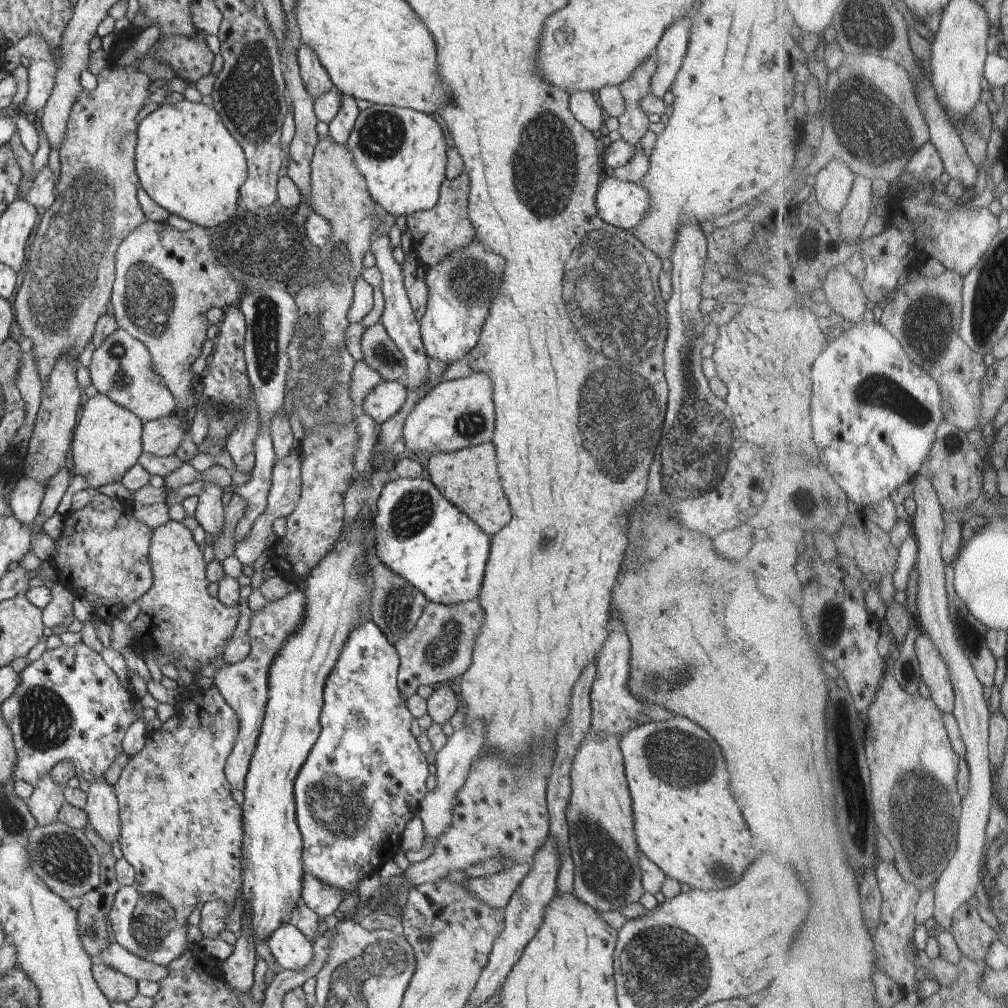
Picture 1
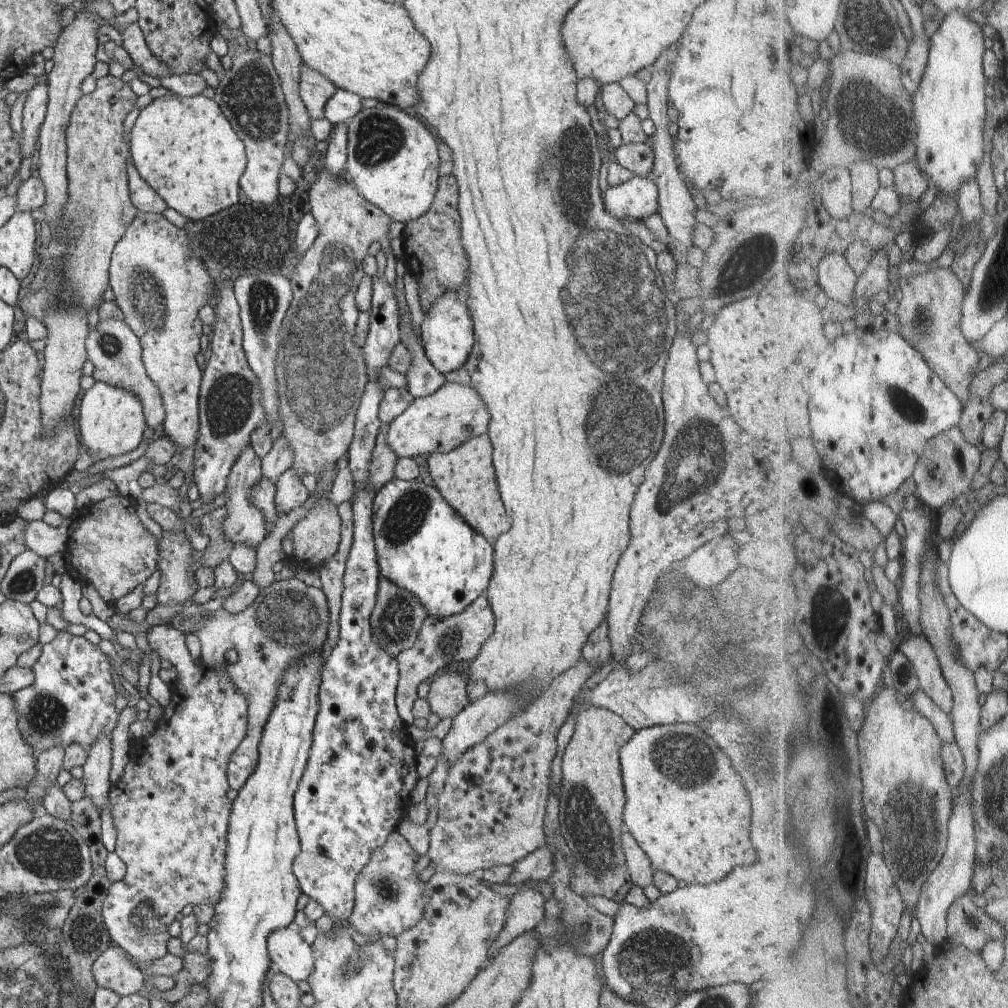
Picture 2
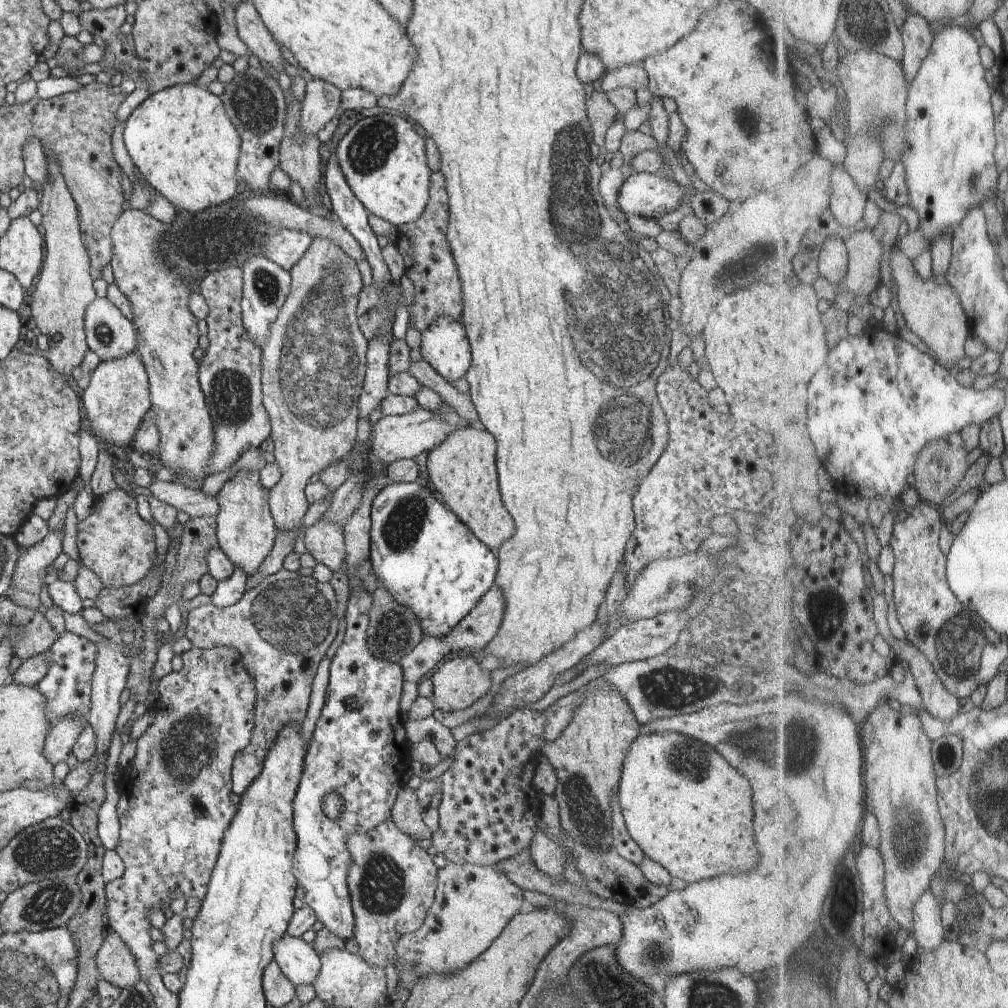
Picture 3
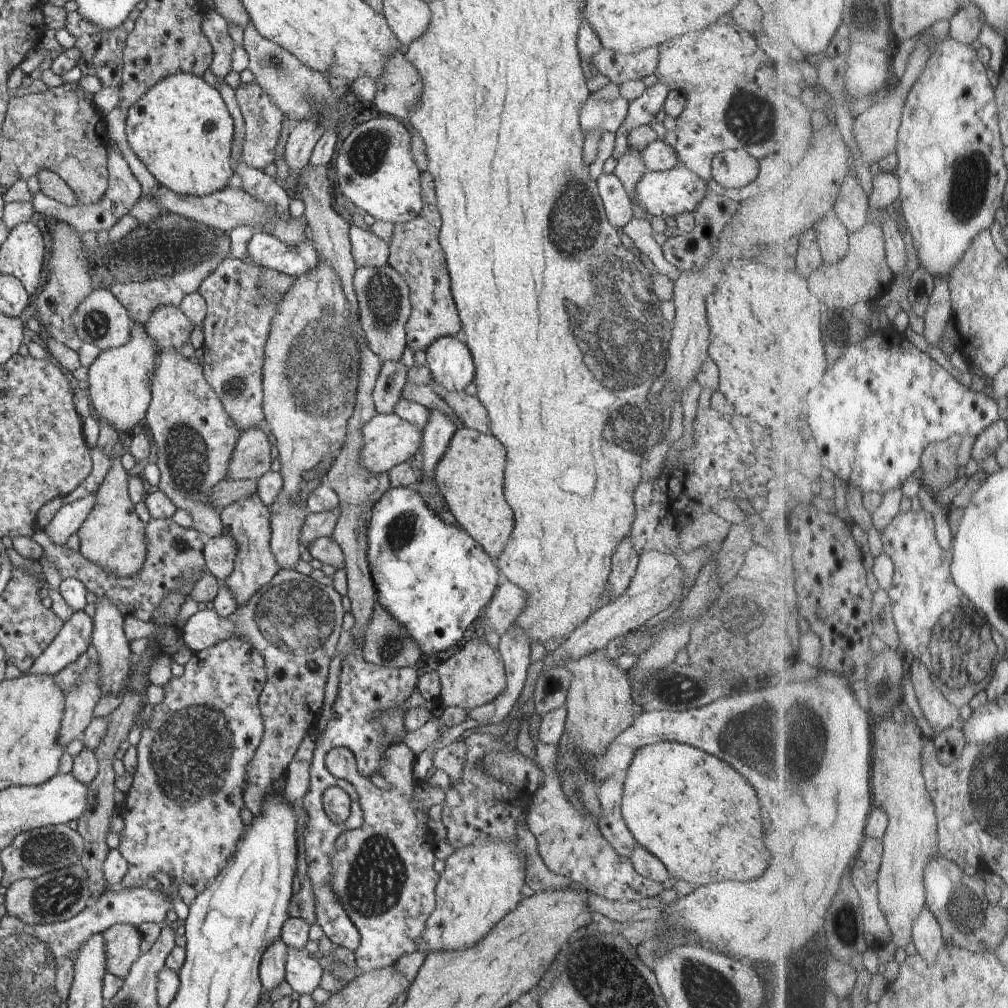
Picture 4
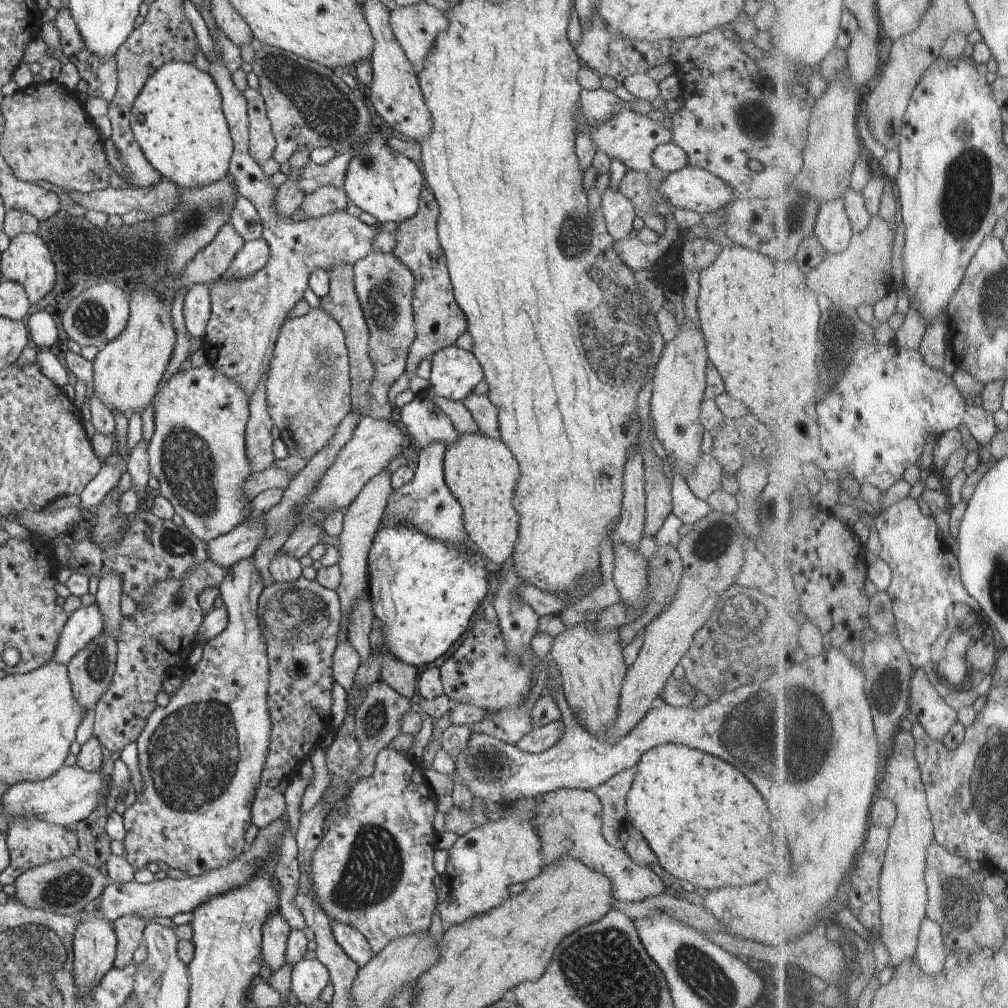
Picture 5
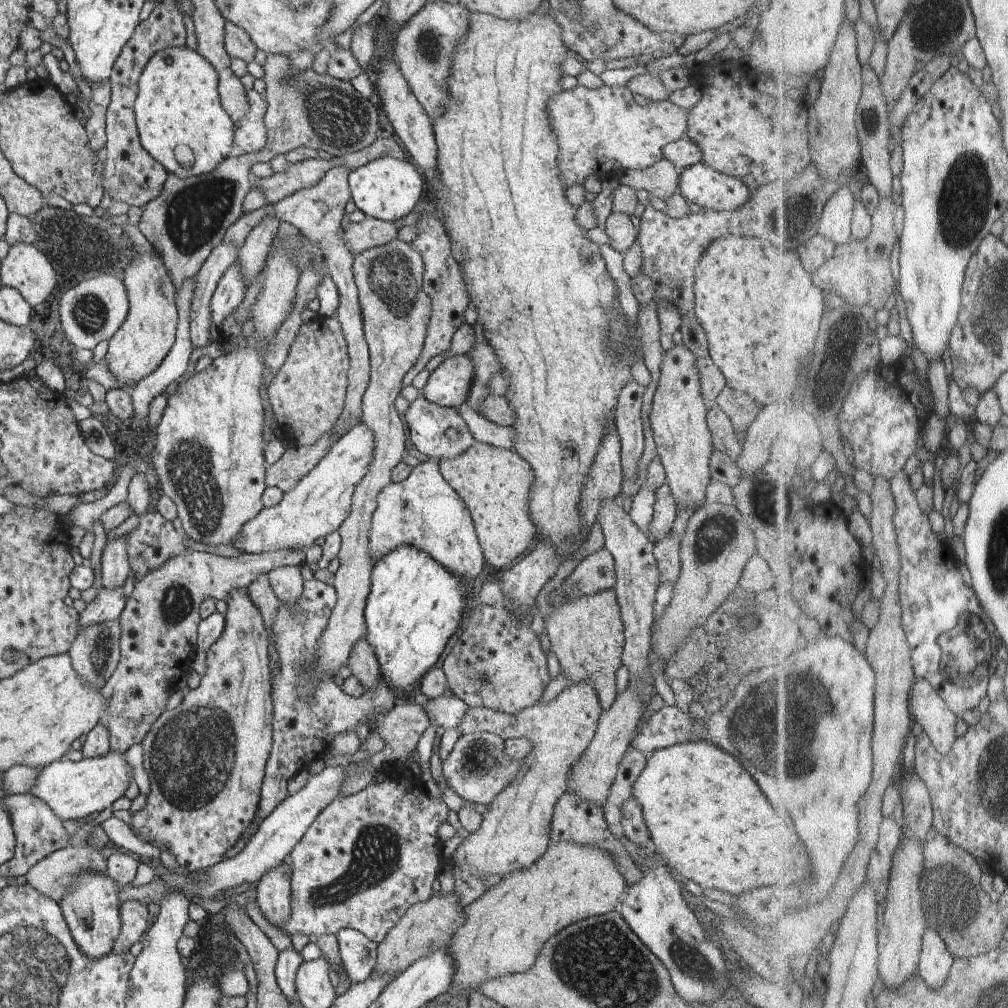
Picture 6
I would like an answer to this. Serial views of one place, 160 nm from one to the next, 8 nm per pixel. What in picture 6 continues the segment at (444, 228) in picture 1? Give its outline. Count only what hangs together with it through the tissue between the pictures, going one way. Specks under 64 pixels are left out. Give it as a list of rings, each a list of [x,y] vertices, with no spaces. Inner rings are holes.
[[[424,197],[419,199],[415,206],[415,212],[419,212],[419,218],[414,225],[417,228],[417,236],[411,240],[410,244],[413,250],[419,252],[423,260],[422,288],[423,292],[429,296],[431,314],[429,314],[427,332],[419,358],[403,375],[401,387],[410,385],[414,376],[423,370],[431,358],[449,348],[455,332],[465,323],[464,312],[470,302],[465,292],[465,284],[463,284],[458,263],[451,257],[449,236],[443,229],[441,221],[435,216],[434,208],[434,203]]]

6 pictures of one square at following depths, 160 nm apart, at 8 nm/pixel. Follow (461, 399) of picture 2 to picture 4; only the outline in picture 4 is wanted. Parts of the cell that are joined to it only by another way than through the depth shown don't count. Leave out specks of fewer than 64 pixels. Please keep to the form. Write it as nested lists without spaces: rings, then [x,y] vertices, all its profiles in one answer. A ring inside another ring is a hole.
[[[375,413],[361,428],[362,450],[359,452],[359,465],[372,473],[386,473],[392,466],[404,463],[415,454],[422,441],[422,430],[413,423],[399,418],[395,413]]]

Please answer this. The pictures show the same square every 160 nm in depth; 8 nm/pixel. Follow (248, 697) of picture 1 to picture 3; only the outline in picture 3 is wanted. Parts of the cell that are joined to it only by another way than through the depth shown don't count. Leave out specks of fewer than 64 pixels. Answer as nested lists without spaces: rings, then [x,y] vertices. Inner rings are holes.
[[[282,568],[275,574],[267,575],[252,589],[245,591],[230,607],[219,608],[210,603],[191,609],[186,614],[184,636],[192,646],[203,650],[213,647],[235,649],[240,654],[244,669],[253,681],[254,725],[247,746],[234,754],[230,768],[230,790],[235,794],[240,796],[244,788],[247,788],[247,785],[260,773],[265,753],[281,726],[289,721],[295,721],[301,726],[308,707],[308,694],[317,663],[324,657],[325,650],[331,644],[337,625],[337,601],[331,585],[316,582],[311,577],[300,576],[295,571],[286,571]]]

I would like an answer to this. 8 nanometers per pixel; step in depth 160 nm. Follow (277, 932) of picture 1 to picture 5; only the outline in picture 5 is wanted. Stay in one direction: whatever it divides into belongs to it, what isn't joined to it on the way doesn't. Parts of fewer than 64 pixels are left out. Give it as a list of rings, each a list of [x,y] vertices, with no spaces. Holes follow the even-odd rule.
[[[299,959],[290,972],[290,990],[299,1003],[307,1006],[318,999],[319,992],[329,982],[328,970],[317,959]]]

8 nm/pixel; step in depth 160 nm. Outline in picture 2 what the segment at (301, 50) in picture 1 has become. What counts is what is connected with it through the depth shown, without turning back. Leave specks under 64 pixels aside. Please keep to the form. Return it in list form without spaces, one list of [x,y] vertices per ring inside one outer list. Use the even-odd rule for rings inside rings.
[[[303,64],[300,66],[298,80],[298,93],[310,120],[324,118],[324,104],[336,91],[335,85],[331,84],[320,72]]]

